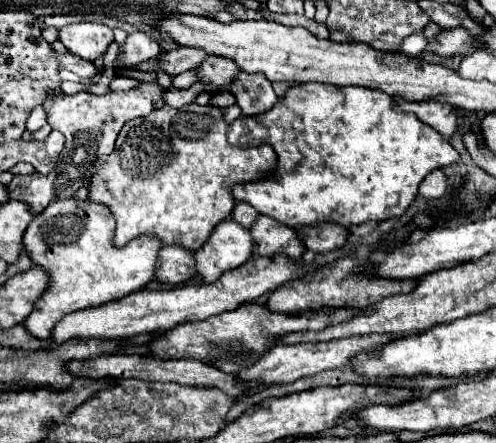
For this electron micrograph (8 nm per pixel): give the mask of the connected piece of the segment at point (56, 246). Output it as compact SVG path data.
M73 198L51 202L43 214L37 214L31 220L23 236L23 246L31 262L41 266L49 276L49 286L23 322L31 336L47 340L65 314L119 300L153 280L157 254L163 244L155 236L143 234L123 248L115 248L111 244L113 230L115 220L105 206Z

